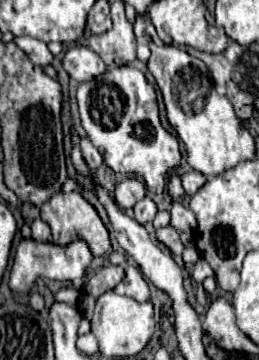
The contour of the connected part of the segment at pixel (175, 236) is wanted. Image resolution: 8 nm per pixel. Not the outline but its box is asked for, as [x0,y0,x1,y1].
[156,226,184,256]

